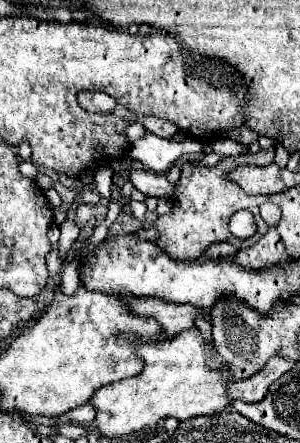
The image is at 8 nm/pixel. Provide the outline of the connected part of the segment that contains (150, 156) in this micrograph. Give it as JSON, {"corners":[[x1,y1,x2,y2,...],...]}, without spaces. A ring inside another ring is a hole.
{"corners":[[147,132,145,138,131,144,129,156,135,160,141,160,145,164,145,168,149,168,153,172,165,174,175,164,175,160,179,156,183,156,183,152,197,148,197,144,185,146,185,142,191,142,191,140,183,140,183,142,181,140,167,140,167,138]]}

